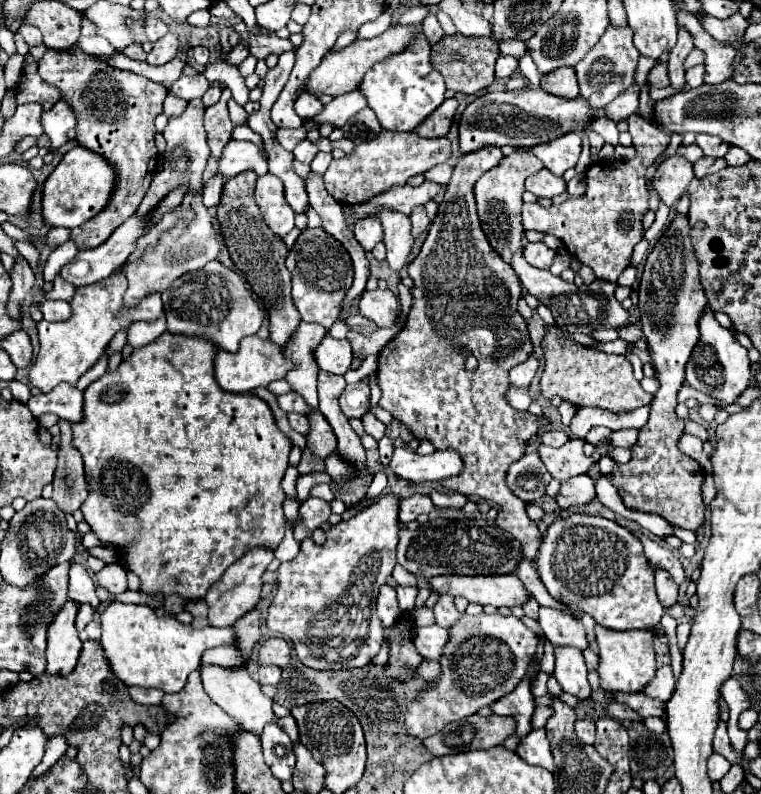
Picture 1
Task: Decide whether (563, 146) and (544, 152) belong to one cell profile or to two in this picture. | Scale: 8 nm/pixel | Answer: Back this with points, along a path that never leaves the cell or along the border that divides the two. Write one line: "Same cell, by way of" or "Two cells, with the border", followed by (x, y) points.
Same cell, by way of (553, 152)

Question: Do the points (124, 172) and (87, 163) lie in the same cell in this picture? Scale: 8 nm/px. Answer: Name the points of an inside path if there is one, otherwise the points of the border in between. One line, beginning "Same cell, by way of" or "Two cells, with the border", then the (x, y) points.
Two cells, with the border (103, 208), (107, 205), (112, 189), (115, 187), (115, 171), (108, 165), (107, 161), (100, 159), (95, 153), (90, 153), (90, 150), (79, 146)

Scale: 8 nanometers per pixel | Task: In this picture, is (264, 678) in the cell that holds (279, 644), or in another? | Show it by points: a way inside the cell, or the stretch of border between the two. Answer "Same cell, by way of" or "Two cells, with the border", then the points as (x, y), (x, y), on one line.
Two cells, with the border (260, 666), (277, 665), (280, 666), (282, 669)

